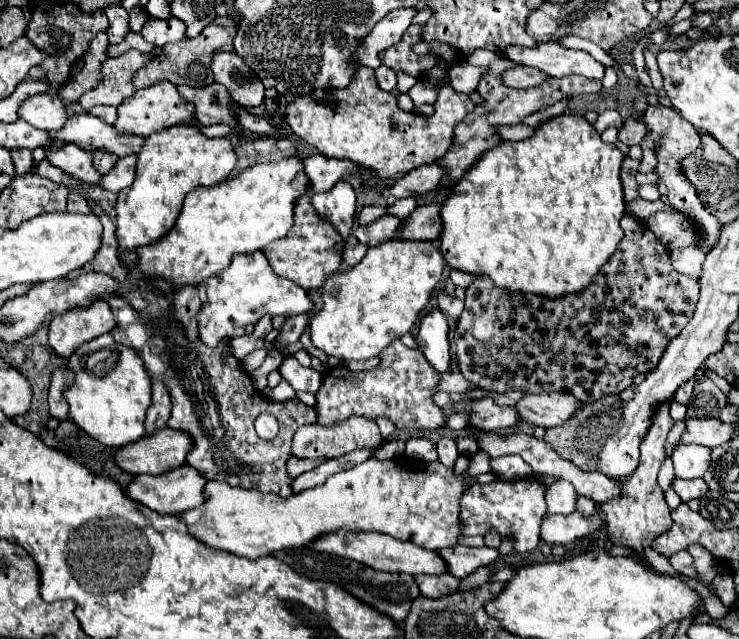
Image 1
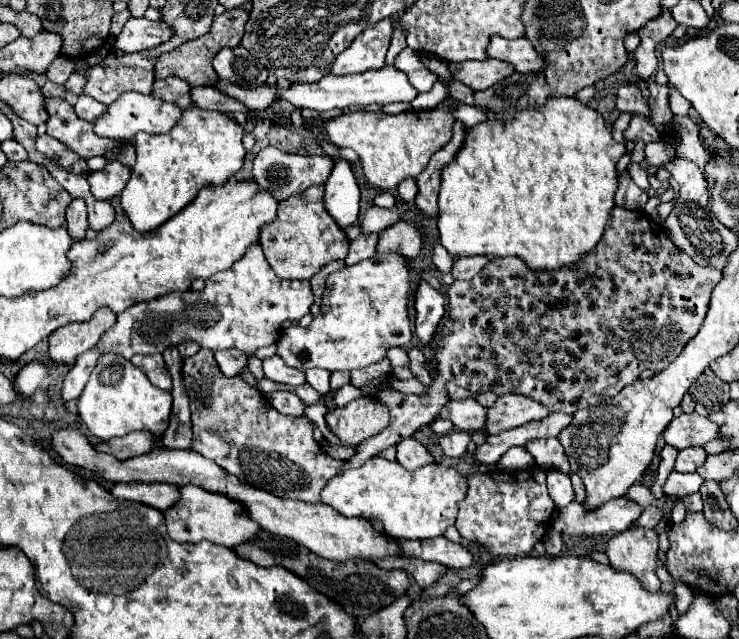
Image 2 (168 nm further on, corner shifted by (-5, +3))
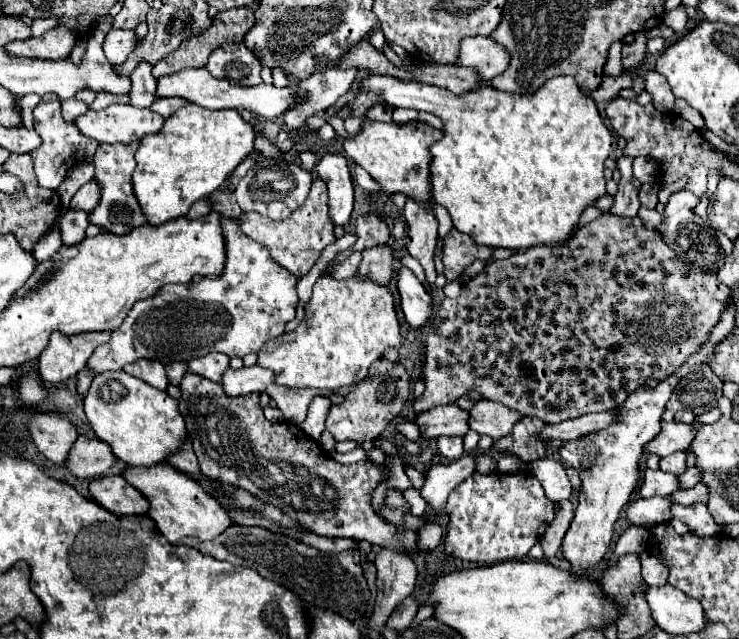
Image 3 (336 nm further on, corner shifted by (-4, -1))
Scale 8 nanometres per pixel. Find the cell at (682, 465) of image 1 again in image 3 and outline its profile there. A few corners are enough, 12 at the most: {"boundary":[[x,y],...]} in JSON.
{"boundary":[[684,452],[660,458],[662,472],[678,476],[686,470]]}

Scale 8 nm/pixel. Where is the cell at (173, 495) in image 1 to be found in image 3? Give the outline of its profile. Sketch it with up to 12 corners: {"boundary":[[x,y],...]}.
{"boundary":[[122,476],[96,478],[88,490],[116,516],[148,512],[148,500]]}

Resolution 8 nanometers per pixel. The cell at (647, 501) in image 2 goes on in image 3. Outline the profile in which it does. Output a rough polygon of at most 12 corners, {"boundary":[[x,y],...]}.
{"boundary":[[672,504],[674,516],[698,536],[714,536],[720,526],[706,504]]}

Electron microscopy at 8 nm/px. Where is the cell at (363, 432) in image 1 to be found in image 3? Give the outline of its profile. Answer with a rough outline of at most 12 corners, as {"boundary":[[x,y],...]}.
{"boundary":[[380,358],[326,430],[338,440],[376,440],[404,410],[410,374]]}

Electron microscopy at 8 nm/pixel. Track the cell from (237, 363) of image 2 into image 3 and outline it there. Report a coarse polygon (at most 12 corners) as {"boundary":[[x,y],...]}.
{"boundary":[[220,352],[190,360],[188,372],[220,382],[228,356]]}

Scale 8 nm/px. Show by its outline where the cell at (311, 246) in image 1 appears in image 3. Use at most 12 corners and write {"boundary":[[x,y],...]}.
{"boundary":[[314,180],[288,220],[238,218],[252,240],[296,278],[332,244],[328,192]]}

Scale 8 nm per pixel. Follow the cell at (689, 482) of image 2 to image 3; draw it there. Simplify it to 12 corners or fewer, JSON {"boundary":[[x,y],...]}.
{"boundary":[[646,470],[640,496],[670,496],[678,478]]}

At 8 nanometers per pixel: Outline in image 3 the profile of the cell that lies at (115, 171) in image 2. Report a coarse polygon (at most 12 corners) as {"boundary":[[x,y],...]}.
{"boundary":[[96,180],[84,184],[70,200],[72,210],[90,212],[100,200]]}

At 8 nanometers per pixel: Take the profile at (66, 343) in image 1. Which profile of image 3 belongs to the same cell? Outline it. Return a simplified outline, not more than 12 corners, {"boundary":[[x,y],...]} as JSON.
{"boundary":[[54,332],[38,358],[42,380],[76,376],[110,332]]}

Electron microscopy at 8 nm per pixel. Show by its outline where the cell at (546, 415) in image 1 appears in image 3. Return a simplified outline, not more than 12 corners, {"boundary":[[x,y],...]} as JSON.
{"boundary":[[494,400],[468,410],[468,426],[504,438],[522,414]]}

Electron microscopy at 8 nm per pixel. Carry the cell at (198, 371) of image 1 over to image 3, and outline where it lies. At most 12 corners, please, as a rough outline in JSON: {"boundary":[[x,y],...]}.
{"boundary":[[184,376],[206,476],[320,536],[418,552],[372,510],[384,464],[336,462],[258,394]]}

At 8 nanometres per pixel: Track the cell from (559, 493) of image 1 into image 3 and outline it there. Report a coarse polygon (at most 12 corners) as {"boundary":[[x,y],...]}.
{"boundary":[[540,458],[530,470],[552,502],[570,498],[560,460]]}

